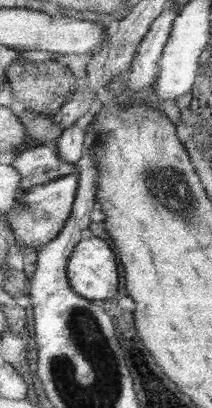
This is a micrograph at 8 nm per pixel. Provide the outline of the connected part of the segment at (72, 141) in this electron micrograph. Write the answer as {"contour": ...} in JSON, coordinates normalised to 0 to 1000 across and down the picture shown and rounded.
{"contour":[[[448,275],[392,282],[363,301],[297,321],[297,331],[259,348],[269,370],[288,390],[344,402],[363,402],[401,377],[401,348],[410,348],[410,324],[429,304],[448,297]]]}

